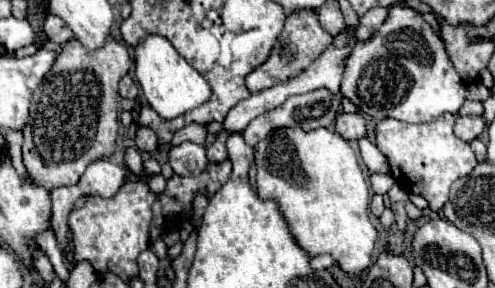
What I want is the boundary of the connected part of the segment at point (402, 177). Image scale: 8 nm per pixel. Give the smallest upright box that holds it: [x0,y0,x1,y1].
[375,114,477,212]

